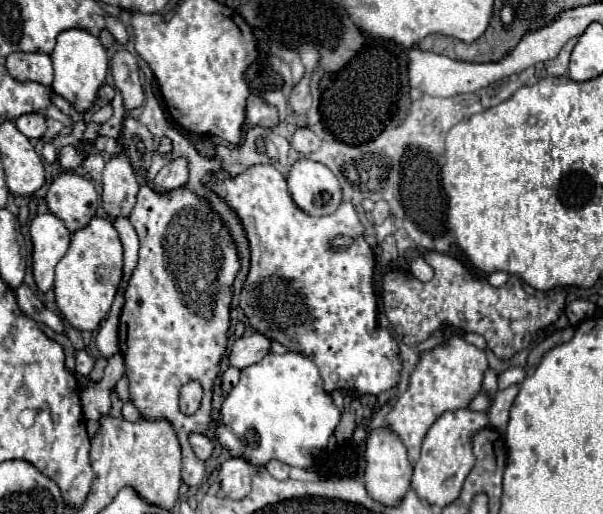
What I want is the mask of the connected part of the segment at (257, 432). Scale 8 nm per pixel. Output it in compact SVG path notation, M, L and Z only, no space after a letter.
M287 352L283 356L269 354L261 362L241 370L239 384L229 392L221 408L219 420L219 442L231 450L235 456L247 458L255 466L265 466L269 460L281 460L289 466L297 468L311 468L313 454L323 450L339 424L339 408L333 404L331 394L323 390L323 380L319 368L313 360L303 354Z

